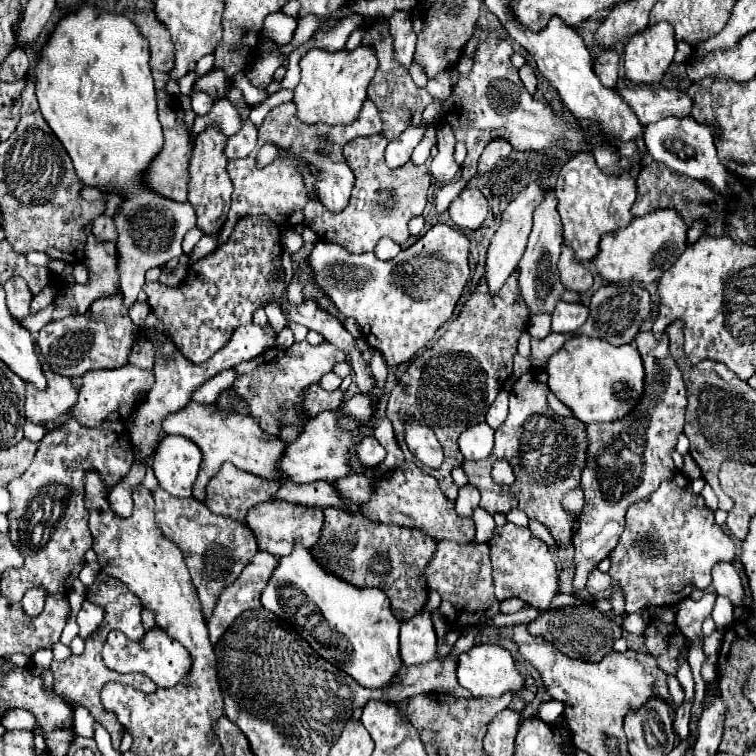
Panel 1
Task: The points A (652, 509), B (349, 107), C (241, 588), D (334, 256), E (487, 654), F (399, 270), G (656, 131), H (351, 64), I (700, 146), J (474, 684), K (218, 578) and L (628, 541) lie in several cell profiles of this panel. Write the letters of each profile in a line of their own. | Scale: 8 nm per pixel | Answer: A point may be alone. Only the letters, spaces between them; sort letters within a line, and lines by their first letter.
A L
B H
C
D F
E J
G I
K

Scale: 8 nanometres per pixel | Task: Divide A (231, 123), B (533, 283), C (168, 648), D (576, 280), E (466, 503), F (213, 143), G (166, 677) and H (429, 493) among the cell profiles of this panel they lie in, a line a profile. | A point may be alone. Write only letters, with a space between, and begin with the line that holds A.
A
B
C G
D
E
F
H

